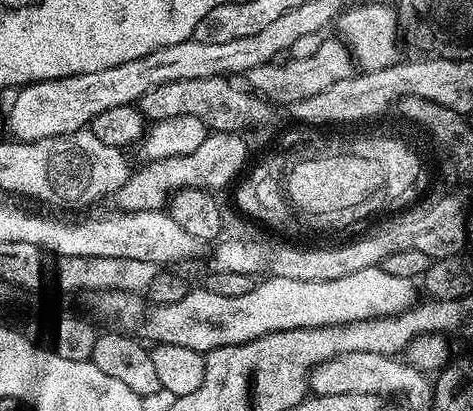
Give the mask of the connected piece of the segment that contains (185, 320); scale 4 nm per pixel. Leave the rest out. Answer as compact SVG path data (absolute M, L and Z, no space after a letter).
M370 266L361 272L349 272L349 276L341 276L337 280L317 280L314 282L313 280L285 280L284 278L264 277L260 282L263 282L260 286L255 286L252 290L245 291L244 294L218 294L215 290L197 290L197 288L191 288L184 299L178 300L176 303L165 304L164 306L152 305L146 297L140 296L139 294L126 294L120 290L105 290L96 297L99 299L95 302L95 310L101 317L108 318L108 320L115 325L112 327L118 328L120 331L126 332L140 340L146 340L151 344L177 344L181 348L193 348L200 352L206 352L208 350L232 346L233 344L245 344L249 340L257 340L261 336L272 334L273 332L285 332L286 330L296 330L297 328L336 326L337 324L349 324L357 320L373 320L374 318L393 318L405 313L406 310L411 309L417 302L417 297L415 298L417 286L416 283L415 286L411 283L413 281L410 277L402 278L399 275L393 275L390 269L380 268L379 266Z

